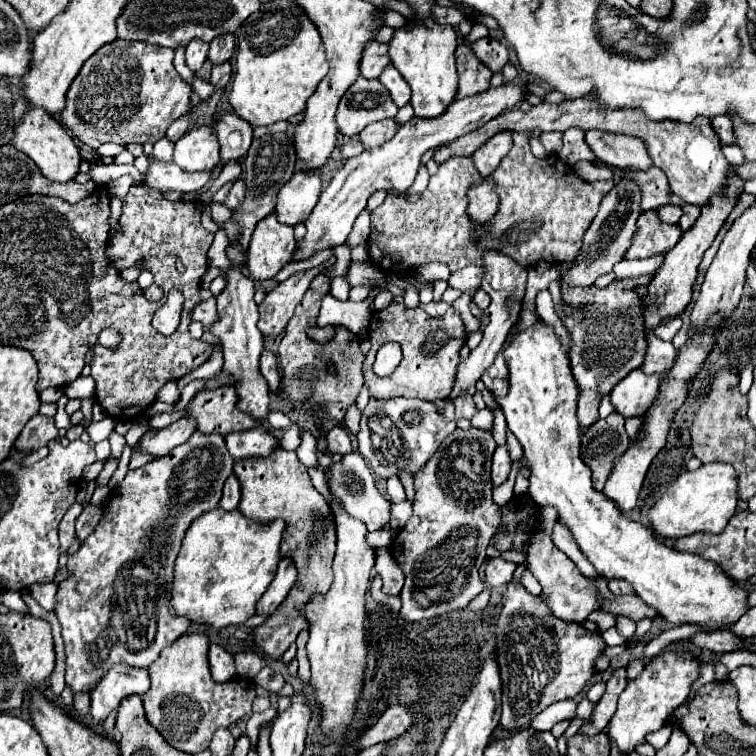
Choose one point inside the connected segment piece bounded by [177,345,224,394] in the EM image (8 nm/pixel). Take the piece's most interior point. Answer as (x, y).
(211, 368)

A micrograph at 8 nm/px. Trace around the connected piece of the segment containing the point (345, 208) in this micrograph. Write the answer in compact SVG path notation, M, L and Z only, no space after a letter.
M506 83L506 85L500 85L500 87L490 87L490 89L486 89L478 95L472 95L472 97L466 97L466 99L460 99L460 101L452 101L448 105L446 113L442 113L438 117L432 117L432 119L412 117L410 121L400 125L396 135L390 141L386 141L382 147L364 151L358 157L348 159L344 163L344 167L334 175L332 183L322 191L320 201L316 203L310 217L306 219L306 235L298 243L298 247L292 255L292 261L304 261L304 259L310 259L312 255L316 255L322 249L332 249L332 247L342 245L346 241L356 217L366 207L368 197L374 191L378 191L378 189L386 189L386 191L398 189L398 191L404 193L414 183L420 159L428 149L450 143L458 137L464 137L466 133L470 133L470 131L478 129L480 125L488 123L490 119L494 119L502 111L508 111L514 105L518 105L518 101L524 95L526 95L524 85Z

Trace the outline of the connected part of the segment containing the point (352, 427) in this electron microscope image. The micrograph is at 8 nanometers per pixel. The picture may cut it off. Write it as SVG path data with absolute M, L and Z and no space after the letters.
M350 407L348 409L348 413L346 413L346 427L348 427L348 431L350 431L350 435L352 435L352 439L356 439L356 435L358 435L358 429L360 429L360 411L356 409L356 407Z

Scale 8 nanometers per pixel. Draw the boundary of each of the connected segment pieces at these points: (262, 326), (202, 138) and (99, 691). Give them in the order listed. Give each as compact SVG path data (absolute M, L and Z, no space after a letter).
M332 259L328 263L324 263L322 267L310 269L310 271L302 271L296 273L292 277L288 277L286 281L278 283L268 295L266 299L258 305L260 307L260 321L258 321L258 329L268 335L268 337L278 337L288 321L294 315L296 305L302 301L310 281L314 279L314 275L318 275L326 265L330 265Z
M194 125L176 141L172 161L186 171L212 171L218 165L218 139L208 125Z
M114 665L90 695L92 699L90 715L96 723L102 723L112 711L120 707L122 699L130 695L144 695L148 689L150 679L146 669L132 669L130 665Z

